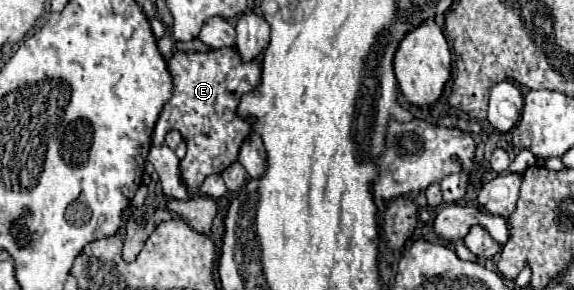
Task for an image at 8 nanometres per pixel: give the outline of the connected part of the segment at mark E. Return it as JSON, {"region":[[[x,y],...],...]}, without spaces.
{"region":[[[222,47],[210,49],[206,53],[176,51],[168,59],[168,71],[174,77],[174,93],[155,125],[151,145],[163,145],[166,134],[172,129],[182,133],[188,151],[180,161],[180,173],[184,185],[196,191],[208,175],[222,173],[238,159],[240,145],[250,133],[250,121],[240,119],[234,111],[240,103],[240,97],[258,87],[260,63],[258,59],[242,61],[234,47]]]}

